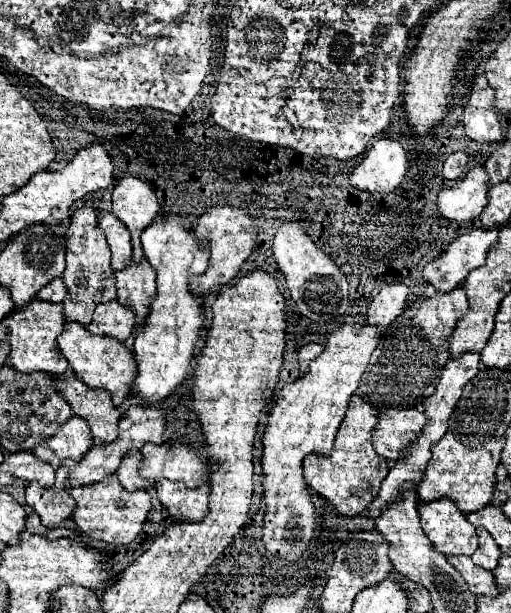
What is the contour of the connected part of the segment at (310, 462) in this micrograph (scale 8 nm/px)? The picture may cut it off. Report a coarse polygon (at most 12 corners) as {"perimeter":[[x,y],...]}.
{"perimeter":[[354,394],[328,456],[304,458],[306,484],[360,514],[390,470],[370,442],[376,410]]}

